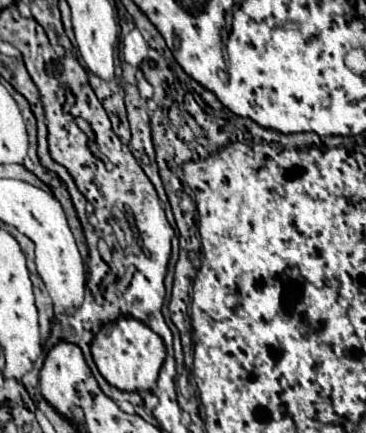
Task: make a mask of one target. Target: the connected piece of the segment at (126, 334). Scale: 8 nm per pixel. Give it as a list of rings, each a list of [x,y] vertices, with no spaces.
[[[122,317],[120,321],[106,323],[92,341],[92,357],[102,377],[122,391],[154,389],[158,371],[166,359],[166,347],[160,335],[134,317]]]

